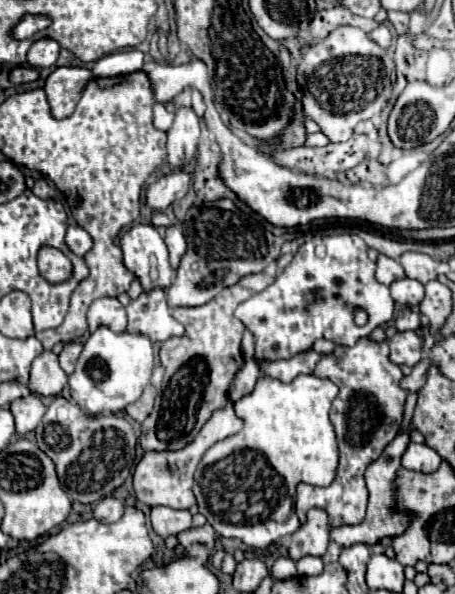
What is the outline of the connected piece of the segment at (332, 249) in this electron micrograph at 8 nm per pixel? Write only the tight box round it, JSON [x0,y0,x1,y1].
[235,228,395,361]

